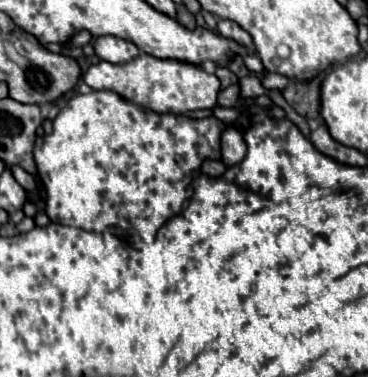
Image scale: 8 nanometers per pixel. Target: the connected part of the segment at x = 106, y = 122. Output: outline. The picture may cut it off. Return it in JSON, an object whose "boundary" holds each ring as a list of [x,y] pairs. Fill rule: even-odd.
{"boundary":[[[110,90],[76,92],[52,120],[52,134],[44,136],[36,146],[36,168],[46,188],[46,214],[52,222],[74,226],[80,230],[102,232],[114,228],[126,236],[134,248],[154,242],[158,228],[186,202],[186,188],[194,178],[194,170],[206,158],[220,158],[220,134],[226,128],[216,118],[190,120],[174,114],[156,114],[132,102],[122,100]]]}

